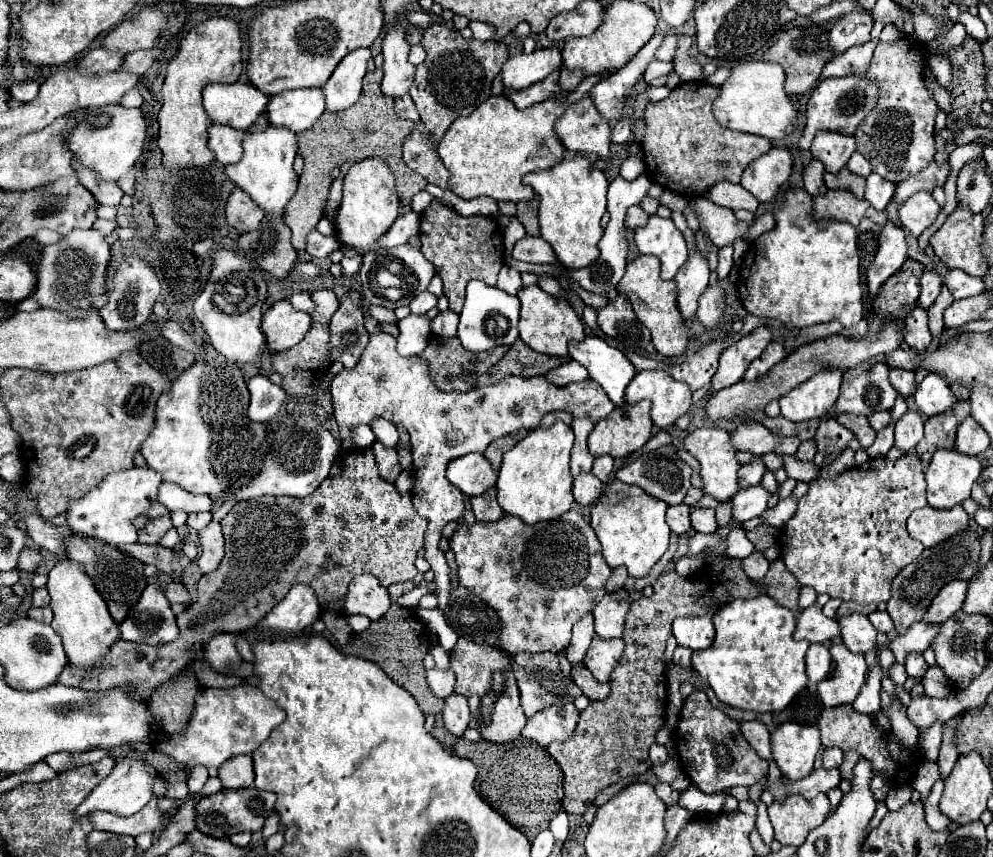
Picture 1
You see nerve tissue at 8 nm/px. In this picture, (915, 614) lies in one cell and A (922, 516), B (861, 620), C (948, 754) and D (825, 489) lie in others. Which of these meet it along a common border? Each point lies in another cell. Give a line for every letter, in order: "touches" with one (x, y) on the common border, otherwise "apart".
A: touches (946, 539)
B: apart
C: apart
D: touches (900, 571)

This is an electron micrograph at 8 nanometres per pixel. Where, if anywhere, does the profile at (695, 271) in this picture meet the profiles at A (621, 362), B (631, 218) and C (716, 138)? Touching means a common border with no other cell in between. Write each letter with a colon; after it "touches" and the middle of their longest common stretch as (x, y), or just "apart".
A: apart
B: apart
C: apart

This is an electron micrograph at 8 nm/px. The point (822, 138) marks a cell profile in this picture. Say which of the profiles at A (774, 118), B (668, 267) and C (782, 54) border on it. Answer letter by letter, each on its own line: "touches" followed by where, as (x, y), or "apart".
A: apart
B: apart
C: apart

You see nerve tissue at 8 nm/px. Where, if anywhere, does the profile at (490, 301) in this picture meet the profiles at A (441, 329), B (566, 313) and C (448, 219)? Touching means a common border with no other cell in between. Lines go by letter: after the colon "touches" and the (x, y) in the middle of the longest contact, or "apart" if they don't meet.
A: touches (458, 324)
B: touches (519, 316)
C: touches (466, 286)

